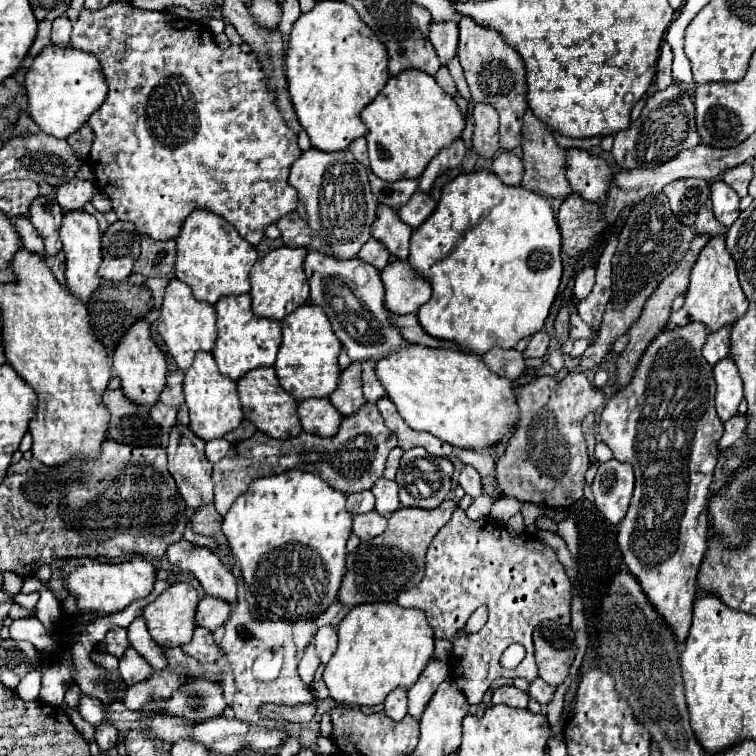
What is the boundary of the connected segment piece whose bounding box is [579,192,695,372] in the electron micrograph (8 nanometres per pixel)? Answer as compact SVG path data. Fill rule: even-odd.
M663 192L657 196L649 196L635 208L629 208L627 220L619 234L619 246L613 256L613 294L611 300L607 302L597 340L589 344L585 354L579 358L579 366L583 372L591 368L591 362L599 364L611 350L615 338L625 334L627 328L639 318L647 298L655 292L661 278L667 278L667 274L675 270L677 262L683 260L693 238L695 238L693 228L681 224L673 216L669 200Z

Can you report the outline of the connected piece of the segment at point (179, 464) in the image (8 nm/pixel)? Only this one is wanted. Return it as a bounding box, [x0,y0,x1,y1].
[167,424,213,510]

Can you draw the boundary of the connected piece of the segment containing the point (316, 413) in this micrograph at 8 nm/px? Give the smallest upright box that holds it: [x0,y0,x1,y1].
[297,398,343,436]

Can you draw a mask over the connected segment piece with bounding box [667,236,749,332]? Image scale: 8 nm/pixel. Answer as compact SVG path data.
M719 236L719 240L707 242L707 246L703 248L703 252L699 254L699 258L693 266L691 284L685 294L685 304L681 306L681 310L671 314L669 324L667 324L669 328L673 328L675 324L685 326L685 322L703 322L711 332L717 332L723 326L731 326L737 318L741 318L747 312L749 300L747 300L743 288L739 286L737 268L729 256L731 254L725 248L723 236Z

